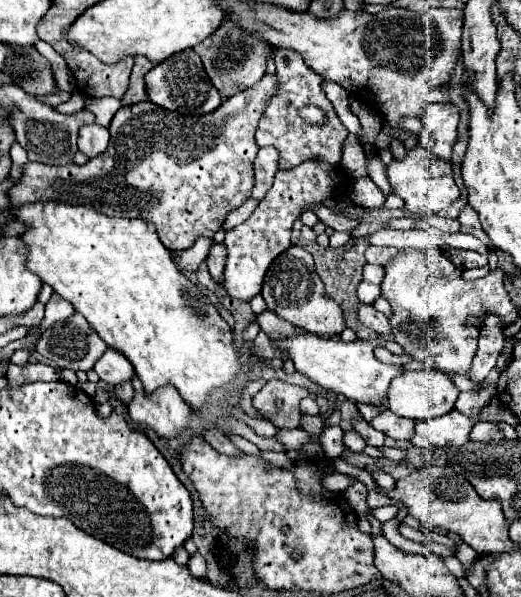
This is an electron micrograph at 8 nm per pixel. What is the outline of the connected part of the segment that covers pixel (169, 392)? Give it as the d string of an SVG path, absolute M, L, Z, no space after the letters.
M137 376L131 382L135 396L129 402L129 416L135 424L151 426L163 438L177 436L189 424L191 410L175 386L165 384L153 394L147 394Z

